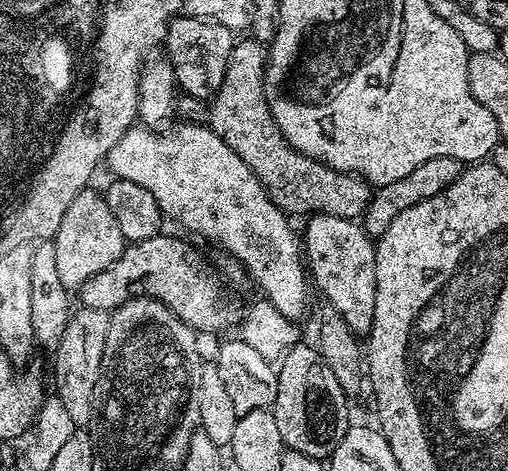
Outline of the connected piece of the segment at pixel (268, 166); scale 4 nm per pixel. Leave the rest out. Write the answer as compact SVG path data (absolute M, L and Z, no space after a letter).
M238 40L229 56L222 85L208 102L207 124L243 163L261 181L269 198L286 215L326 213L336 217L357 219L369 206L371 186L369 182L354 177L351 173L336 173L320 165L315 159L297 153L287 143L273 121L270 102L265 102L267 90L267 53L256 40Z

